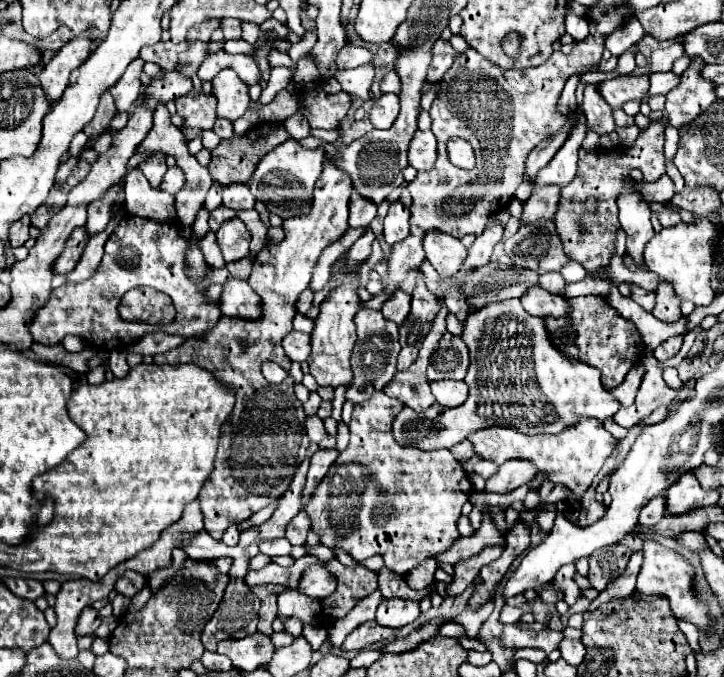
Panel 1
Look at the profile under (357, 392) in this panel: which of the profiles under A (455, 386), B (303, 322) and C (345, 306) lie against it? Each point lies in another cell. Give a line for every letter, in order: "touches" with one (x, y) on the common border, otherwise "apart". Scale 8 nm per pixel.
A: apart
B: apart
C: touches (353, 347)

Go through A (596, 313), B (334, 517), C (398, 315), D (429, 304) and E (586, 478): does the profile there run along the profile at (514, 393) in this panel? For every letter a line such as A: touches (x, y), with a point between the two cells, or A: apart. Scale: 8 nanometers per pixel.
A: touches (573, 357)
B: touches (411, 446)
C: apart
D: apart
E: touches (571, 425)

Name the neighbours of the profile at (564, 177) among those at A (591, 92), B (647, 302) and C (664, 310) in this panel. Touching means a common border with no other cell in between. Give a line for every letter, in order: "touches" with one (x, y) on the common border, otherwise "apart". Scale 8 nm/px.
A: touches (585, 120)
B: apart
C: apart

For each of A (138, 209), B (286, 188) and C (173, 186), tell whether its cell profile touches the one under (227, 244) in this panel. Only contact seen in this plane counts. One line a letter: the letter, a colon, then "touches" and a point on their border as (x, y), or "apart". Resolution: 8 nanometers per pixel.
A: apart
B: apart
C: apart

